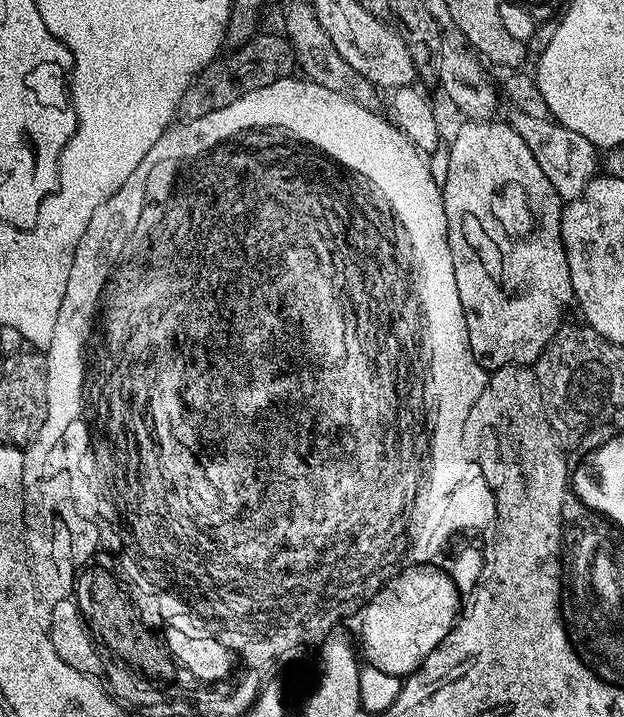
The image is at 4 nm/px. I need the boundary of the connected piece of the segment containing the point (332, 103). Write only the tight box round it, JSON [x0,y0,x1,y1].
[90,79,446,256]

